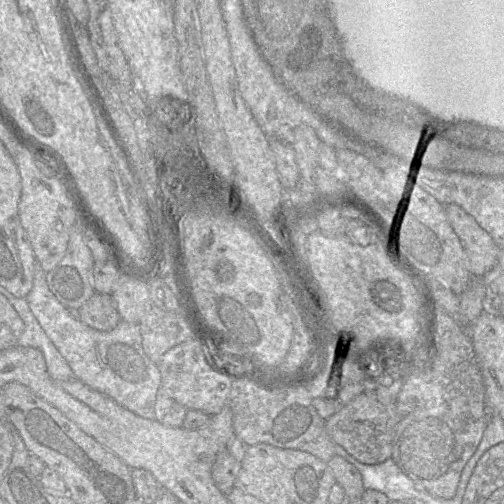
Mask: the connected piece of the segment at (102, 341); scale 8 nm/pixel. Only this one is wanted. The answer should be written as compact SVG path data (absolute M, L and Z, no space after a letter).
M36 260L33 285L25 299L45 334L71 367L74 377L138 416L155 419L155 402L162 376L158 364L143 349L139 323L120 320L110 331L89 327L80 320L79 309L67 308L52 293L46 274Z

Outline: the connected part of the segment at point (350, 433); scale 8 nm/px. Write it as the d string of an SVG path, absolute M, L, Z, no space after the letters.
M360 394L335 414L325 420L325 430L334 444L342 446L349 454L364 464L379 464L392 456L392 442L400 421L396 403L383 405L375 398Z

